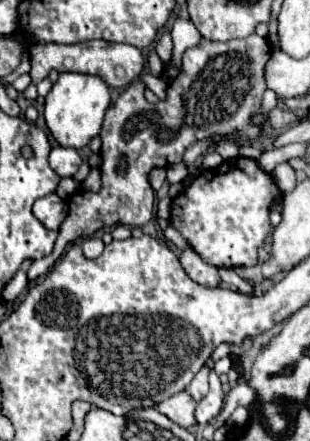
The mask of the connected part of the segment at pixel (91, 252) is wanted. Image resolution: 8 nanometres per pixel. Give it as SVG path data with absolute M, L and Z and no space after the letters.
M90 237L90 239L84 239L84 241L82 241L82 249L84 249L84 255L86 255L88 259L96 259L98 255L102 255L104 243L102 243L102 239Z

